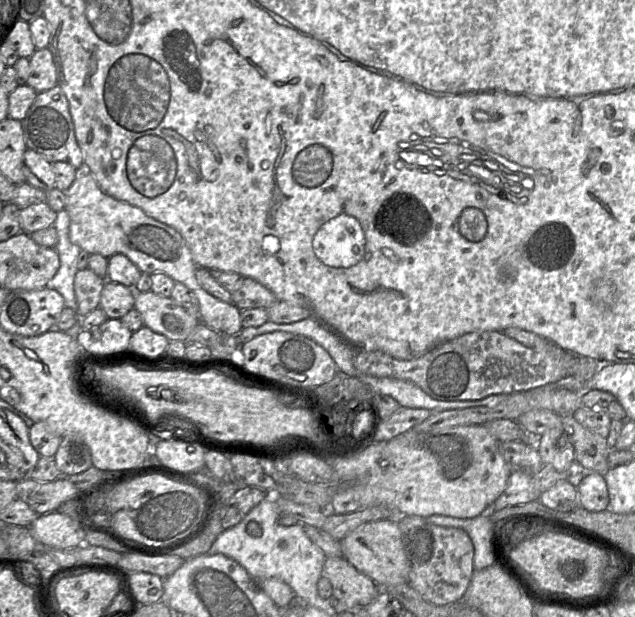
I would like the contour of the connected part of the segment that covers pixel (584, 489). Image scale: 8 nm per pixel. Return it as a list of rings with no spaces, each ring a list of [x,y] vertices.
[[[587,471],[577,490],[581,507],[589,511],[603,511],[607,509],[609,493],[603,474]]]

